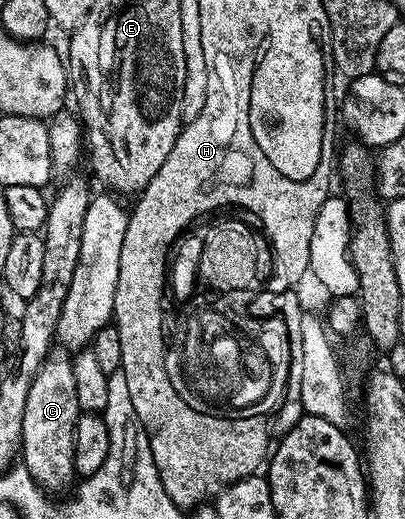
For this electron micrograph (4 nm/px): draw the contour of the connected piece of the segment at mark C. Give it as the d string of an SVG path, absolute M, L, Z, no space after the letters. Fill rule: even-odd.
M62 350L51 351L42 361L40 370L32 382L32 390L28 390L20 453L21 463L32 474L35 483L45 488L47 493L62 494L54 492L62 492L70 483L75 483L74 435L79 415L76 376L73 374L71 357Z

